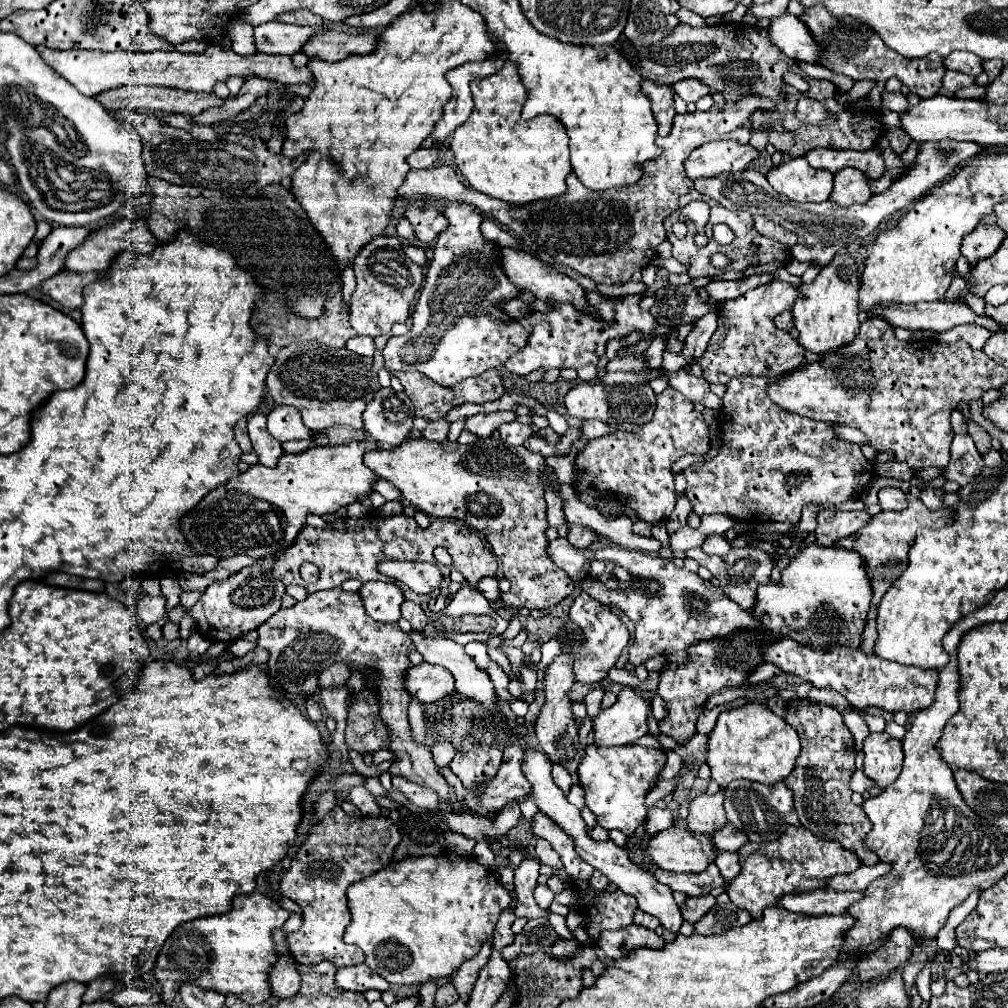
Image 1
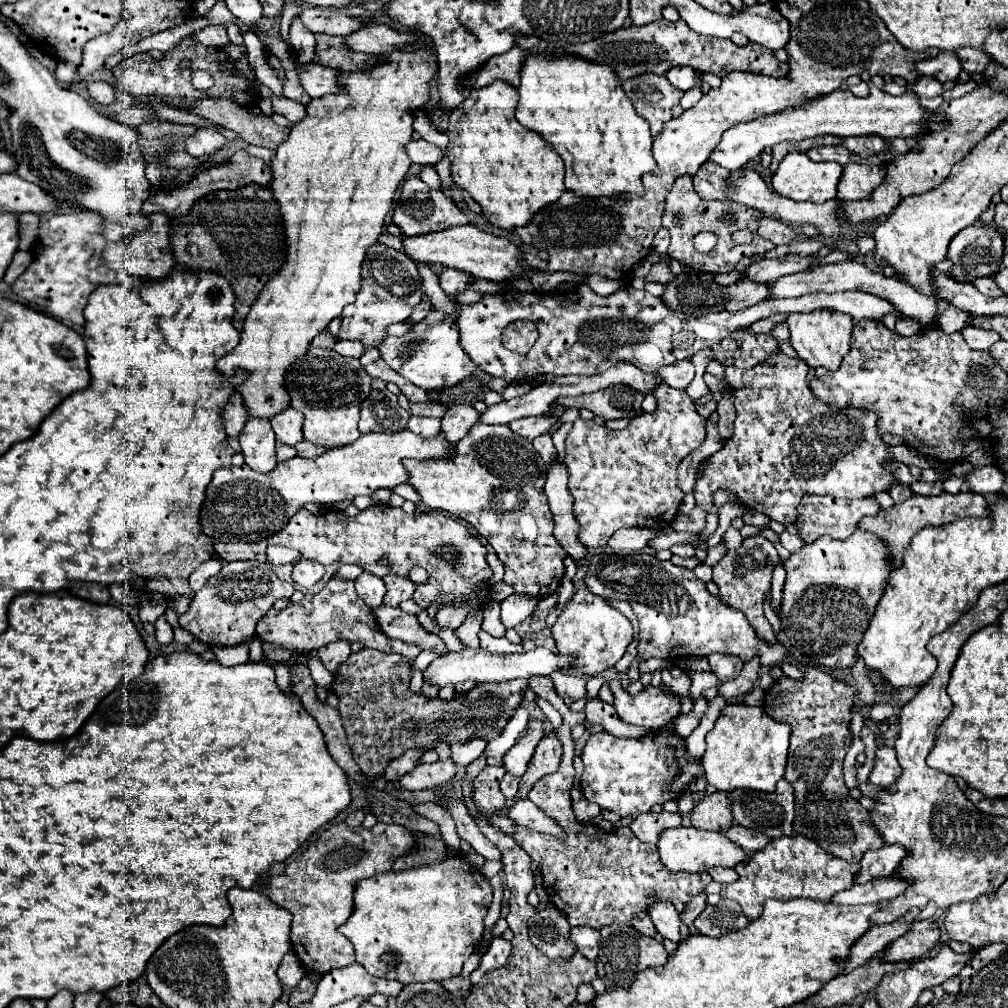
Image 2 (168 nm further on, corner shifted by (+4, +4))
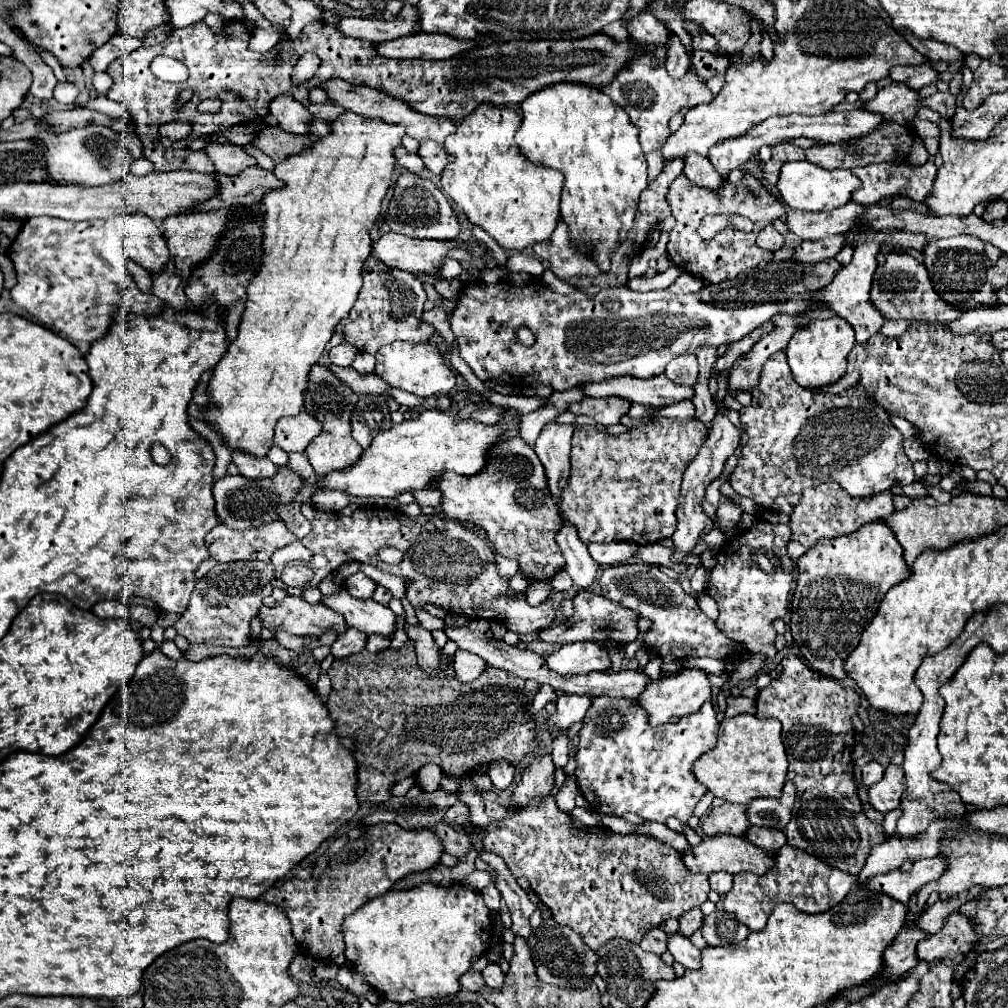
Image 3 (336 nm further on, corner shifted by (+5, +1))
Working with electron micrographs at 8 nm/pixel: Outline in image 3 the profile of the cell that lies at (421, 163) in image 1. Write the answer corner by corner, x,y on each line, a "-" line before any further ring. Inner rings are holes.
422,141
420,149
418,149
418,155
422,157
422,161
428,167
428,171
432,171
434,175
440,175
442,169
444,169
444,165
448,163
448,155
446,155
444,147
438,145
438,143

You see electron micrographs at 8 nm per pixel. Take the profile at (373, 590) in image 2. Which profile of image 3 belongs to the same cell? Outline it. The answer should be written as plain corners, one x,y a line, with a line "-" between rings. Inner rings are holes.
358,571
356,575
350,575
350,577
346,579
346,589
348,589
348,593
350,593
352,597
356,597
356,599
370,599
370,597
374,595
376,587
378,587
378,583
372,581
370,577
366,577
366,575
360,573
360,571

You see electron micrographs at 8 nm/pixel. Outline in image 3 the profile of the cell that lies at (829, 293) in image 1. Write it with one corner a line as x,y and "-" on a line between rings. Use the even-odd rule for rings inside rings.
832,317
832,319
816,319
810,321
806,327
798,329
788,347
786,347
786,355
788,355
788,365
792,369
794,379
808,389
816,389
822,385
832,385
836,383
840,377
846,375
846,357
852,351
852,347
856,345
854,339
854,331
850,327
850,323
842,317

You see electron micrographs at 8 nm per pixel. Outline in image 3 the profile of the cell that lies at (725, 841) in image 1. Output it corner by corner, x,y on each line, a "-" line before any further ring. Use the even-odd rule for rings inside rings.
750,827
746,831
744,839
760,849
766,849
766,851
778,851
780,847
786,845
784,831
770,831
766,827

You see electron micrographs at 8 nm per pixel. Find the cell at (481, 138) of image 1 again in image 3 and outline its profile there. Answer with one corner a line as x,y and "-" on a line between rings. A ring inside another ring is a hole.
480,103
456,125
456,133
444,141
452,161
444,167
440,185
470,219
488,231
500,247
522,251
552,235
560,219
560,191
564,176
558,169
532,163
514,143
520,115
512,105

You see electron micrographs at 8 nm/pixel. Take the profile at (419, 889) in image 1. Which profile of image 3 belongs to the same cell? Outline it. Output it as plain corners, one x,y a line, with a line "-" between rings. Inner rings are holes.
422,883
408,891
388,891
366,901
354,915
344,919
342,935
348,963
356,971
362,971
380,995
396,1003
408,1003
414,999
444,997
460,991
458,979
470,969
470,961
486,953
490,945
492,919
482,895
470,891
466,885
452,883
440,887
436,883

